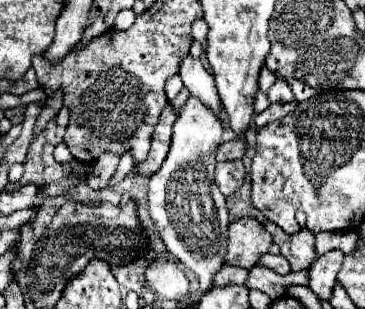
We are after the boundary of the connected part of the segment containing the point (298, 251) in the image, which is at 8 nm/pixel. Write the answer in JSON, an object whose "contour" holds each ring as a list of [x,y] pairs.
{"contour":[[[260,215],[256,217],[264,227],[266,231],[272,235],[274,243],[280,247],[280,253],[290,261],[292,265],[292,271],[300,271],[300,269],[306,269],[310,267],[310,263],[314,261],[316,257],[316,249],[314,249],[314,233],[312,231],[298,231],[294,235],[288,235],[284,233],[278,225],[270,223],[268,219],[262,219]]]}

